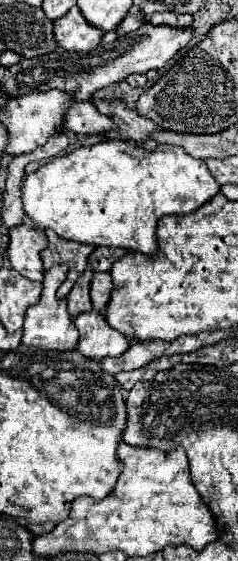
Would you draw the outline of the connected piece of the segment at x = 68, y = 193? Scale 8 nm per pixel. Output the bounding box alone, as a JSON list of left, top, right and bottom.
[23,139,219,255]

